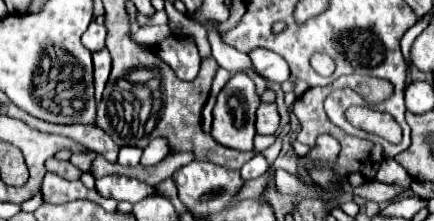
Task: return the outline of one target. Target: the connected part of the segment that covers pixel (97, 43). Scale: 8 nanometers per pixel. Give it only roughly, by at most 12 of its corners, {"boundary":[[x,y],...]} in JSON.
{"boundary":[[90,22],[82,44],[90,52],[106,46],[108,30],[104,24]]}

